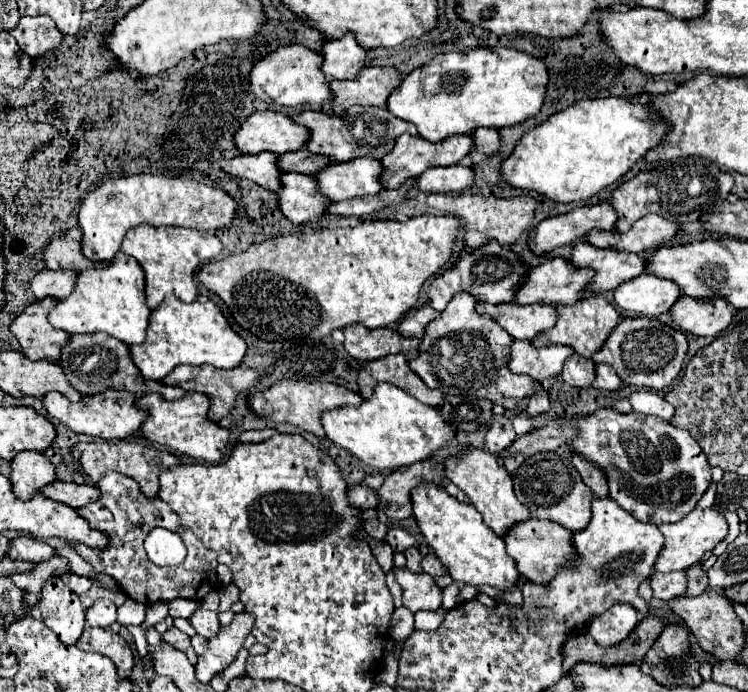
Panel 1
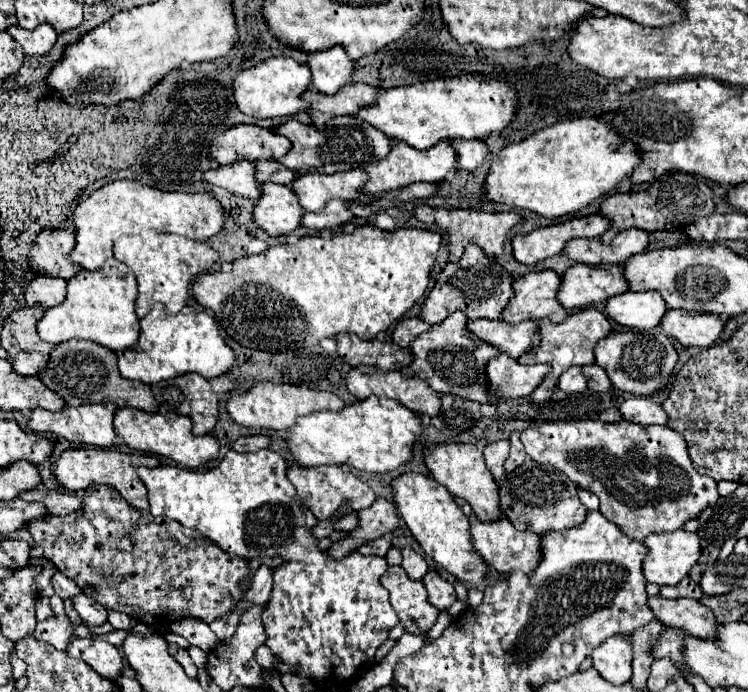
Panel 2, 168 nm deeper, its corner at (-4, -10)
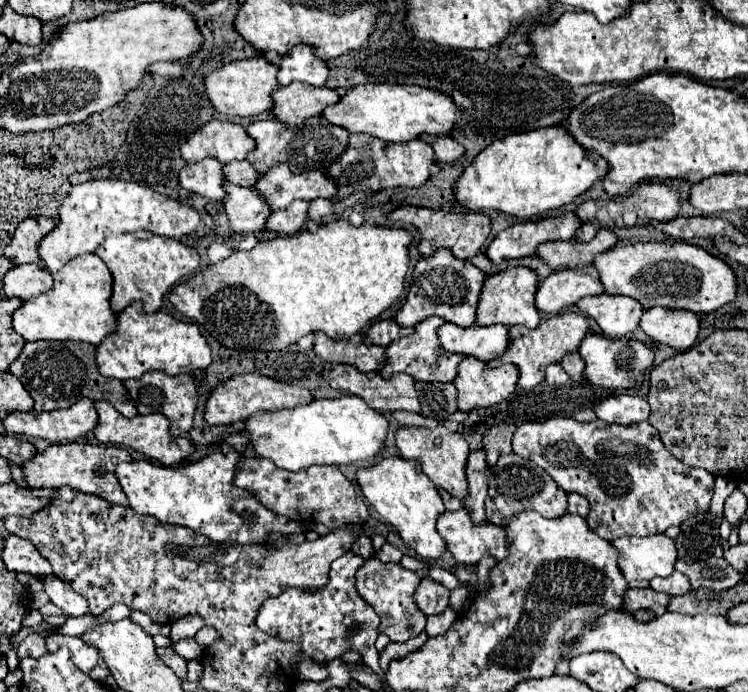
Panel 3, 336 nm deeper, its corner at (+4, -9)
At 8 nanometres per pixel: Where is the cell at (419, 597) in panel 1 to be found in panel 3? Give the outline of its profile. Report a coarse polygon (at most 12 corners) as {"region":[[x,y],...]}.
{"region":[[368,559],[358,593],[380,615],[380,633],[408,641],[426,625],[414,603],[420,577]]}

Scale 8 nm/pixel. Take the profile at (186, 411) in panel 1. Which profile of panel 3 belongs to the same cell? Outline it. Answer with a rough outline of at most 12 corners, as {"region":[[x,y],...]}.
{"region":[[98,401],[100,443],[130,447],[162,465],[178,467],[196,445],[172,437],[160,413],[120,415]]}

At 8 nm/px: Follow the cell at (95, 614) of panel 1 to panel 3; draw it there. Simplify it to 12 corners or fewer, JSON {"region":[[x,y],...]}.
{"region":[[54,575],[44,591],[68,617],[88,613],[88,601]]}

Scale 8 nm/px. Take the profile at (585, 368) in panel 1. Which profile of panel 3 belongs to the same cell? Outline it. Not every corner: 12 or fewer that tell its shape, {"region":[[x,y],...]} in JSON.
{"region":[[550,365],[546,381],[550,385],[568,383],[570,377],[562,365]]}

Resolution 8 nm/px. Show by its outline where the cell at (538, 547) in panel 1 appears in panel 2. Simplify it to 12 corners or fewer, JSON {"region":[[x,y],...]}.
{"region":[[506,518],[470,520],[470,542],[498,572],[528,574],[540,562],[540,536]]}

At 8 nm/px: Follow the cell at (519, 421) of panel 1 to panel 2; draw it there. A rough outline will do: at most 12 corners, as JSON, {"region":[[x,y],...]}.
{"region":[[602,420],[522,432],[630,540],[716,504],[678,432]]}

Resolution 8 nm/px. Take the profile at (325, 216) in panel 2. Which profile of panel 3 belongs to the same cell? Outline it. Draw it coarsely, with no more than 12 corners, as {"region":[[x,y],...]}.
{"region":[[308,201],[268,217],[266,229],[292,235],[308,221]]}

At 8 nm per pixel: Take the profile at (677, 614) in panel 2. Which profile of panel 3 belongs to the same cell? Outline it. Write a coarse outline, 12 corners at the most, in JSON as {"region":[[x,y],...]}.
{"region":[[628,589],[626,611],[650,609],[664,615],[670,597],[648,589]]}

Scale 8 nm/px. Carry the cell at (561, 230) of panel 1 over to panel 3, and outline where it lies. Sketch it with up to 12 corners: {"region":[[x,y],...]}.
{"region":[[574,213],[516,223],[494,237],[494,263],[536,255],[540,243],[572,239]]}

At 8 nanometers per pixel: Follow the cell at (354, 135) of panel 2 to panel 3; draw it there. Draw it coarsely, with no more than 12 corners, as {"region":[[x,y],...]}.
{"region":[[322,115],[300,127],[276,119],[246,131],[246,159],[260,173],[288,163],[296,173],[326,171],[350,131]]}

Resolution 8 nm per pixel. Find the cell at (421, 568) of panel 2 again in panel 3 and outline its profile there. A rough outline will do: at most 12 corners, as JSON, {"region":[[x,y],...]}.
{"region":[[390,543],[374,551],[384,563],[400,563],[402,551]]}

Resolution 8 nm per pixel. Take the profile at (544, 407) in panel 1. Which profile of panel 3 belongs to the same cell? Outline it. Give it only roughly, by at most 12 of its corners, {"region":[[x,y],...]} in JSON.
{"region":[[558,313],[536,329],[512,327],[506,353],[518,385],[534,389],[544,371],[578,351],[590,331],[582,313]]}

